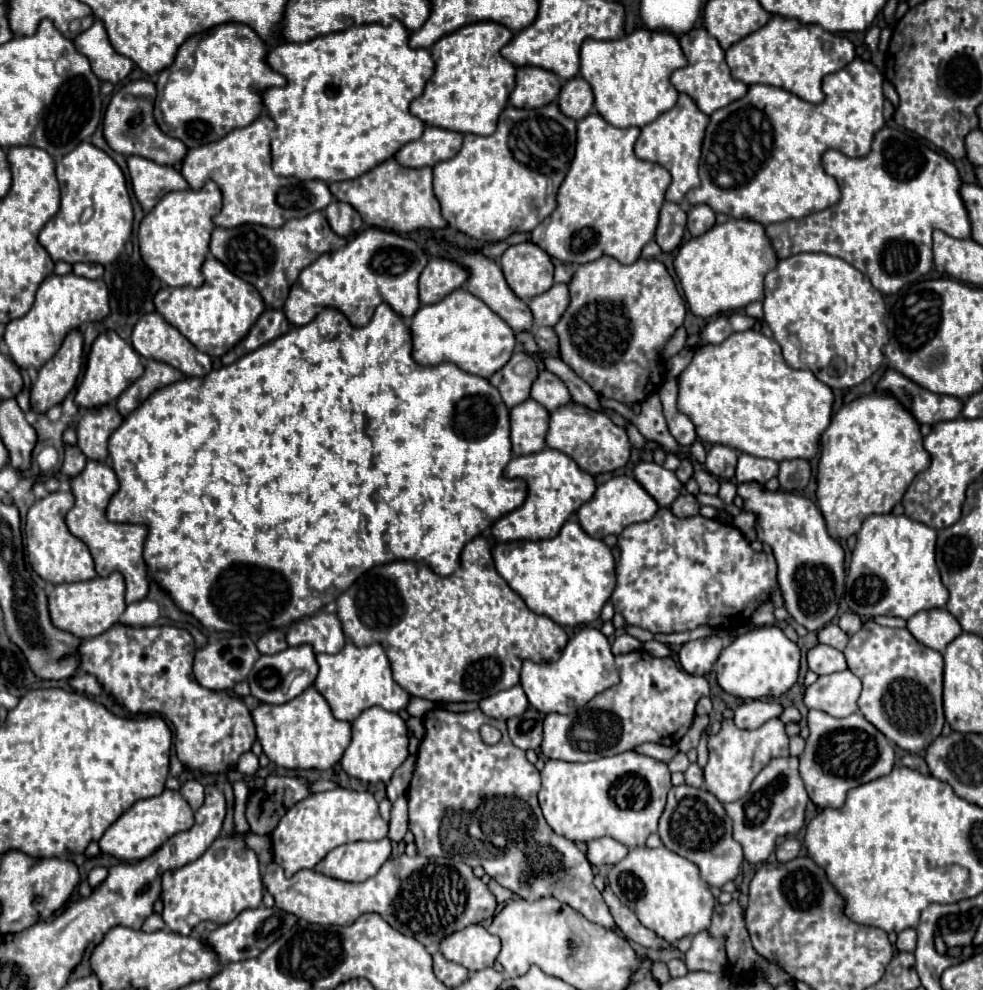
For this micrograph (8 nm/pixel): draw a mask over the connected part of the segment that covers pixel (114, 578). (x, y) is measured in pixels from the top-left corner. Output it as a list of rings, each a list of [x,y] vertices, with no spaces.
[[[112,573],[108,577],[96,577],[90,581],[56,585],[54,591],[48,595],[48,609],[50,609],[52,623],[58,629],[68,631],[78,639],[98,637],[104,631],[108,631],[110,627],[114,627],[126,609],[124,577],[120,573]]]

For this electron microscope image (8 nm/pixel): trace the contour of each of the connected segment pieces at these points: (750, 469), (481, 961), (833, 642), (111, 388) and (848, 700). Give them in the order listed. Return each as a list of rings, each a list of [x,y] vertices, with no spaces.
[[[740,453],[738,457],[738,467],[736,467],[736,481],[746,483],[746,481],[760,481],[766,483],[768,479],[778,475],[778,463],[772,459],[760,459],[748,453]]]
[[[470,925],[444,937],[440,951],[448,961],[454,961],[468,971],[480,971],[494,965],[500,953],[500,939],[482,925]]]
[[[828,623],[824,629],[820,629],[818,633],[818,643],[826,643],[826,645],[830,645],[830,647],[834,647],[834,649],[844,649],[846,647],[846,643],[848,643],[848,635],[836,625],[836,623]]]
[[[106,331],[100,333],[96,337],[96,341],[92,343],[92,349],[88,353],[86,359],[86,369],[82,375],[80,385],[76,387],[76,395],[74,395],[74,403],[78,407],[100,407],[100,405],[112,405],[118,395],[132,383],[136,381],[140,375],[144,373],[144,361],[142,357],[134,351],[134,347],[130,343],[126,343],[124,339],[118,337],[116,331]]]
[[[838,671],[818,677],[818,681],[806,687],[804,705],[808,709],[820,709],[832,717],[846,717],[858,711],[858,695],[862,691],[860,679],[852,671]]]

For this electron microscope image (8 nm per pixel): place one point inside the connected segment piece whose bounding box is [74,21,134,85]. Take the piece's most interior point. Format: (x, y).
(109, 66)

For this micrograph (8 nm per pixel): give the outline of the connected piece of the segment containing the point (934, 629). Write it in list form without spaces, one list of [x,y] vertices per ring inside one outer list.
[[[930,609],[910,617],[908,631],[922,645],[944,653],[946,645],[962,633],[962,627],[946,609]]]

